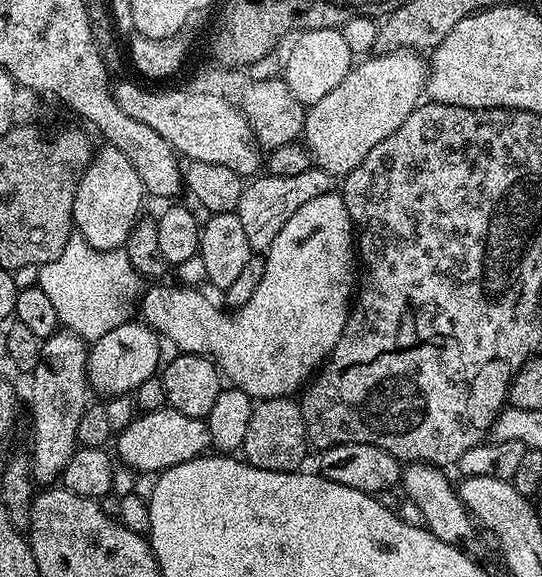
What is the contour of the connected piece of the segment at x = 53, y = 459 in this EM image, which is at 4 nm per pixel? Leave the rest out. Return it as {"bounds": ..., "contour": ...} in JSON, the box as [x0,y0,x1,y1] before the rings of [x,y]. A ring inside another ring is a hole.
{"bounds":[30,330,90,486],"contour":[[[59,330],[40,345],[40,361],[30,373],[32,390],[31,479],[40,486],[52,486],[66,470],[66,462],[77,450],[78,422],[89,407],[88,354],[90,348],[81,336]]]}

